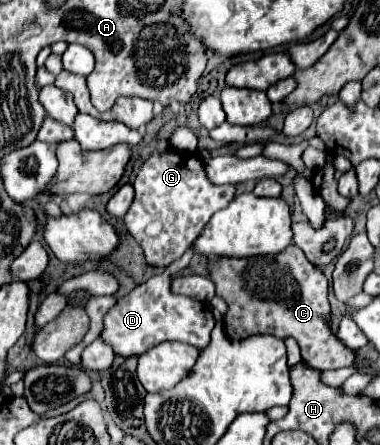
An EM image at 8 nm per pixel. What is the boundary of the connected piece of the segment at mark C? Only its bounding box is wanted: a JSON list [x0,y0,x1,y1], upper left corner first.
[210,245,354,371]

